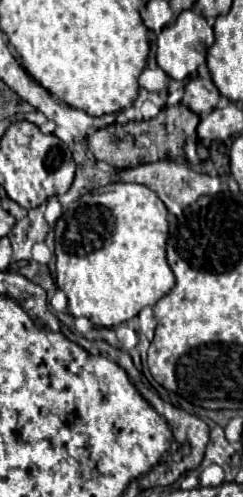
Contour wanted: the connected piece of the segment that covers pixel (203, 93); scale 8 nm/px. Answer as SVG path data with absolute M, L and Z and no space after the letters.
M195 76L195 78L191 78L187 82L185 96L183 96L181 102L189 110L193 110L195 114L205 116L205 114L209 114L217 106L219 98L221 98L221 94L219 94L219 90L215 88L215 84L211 80L203 80L203 78Z

